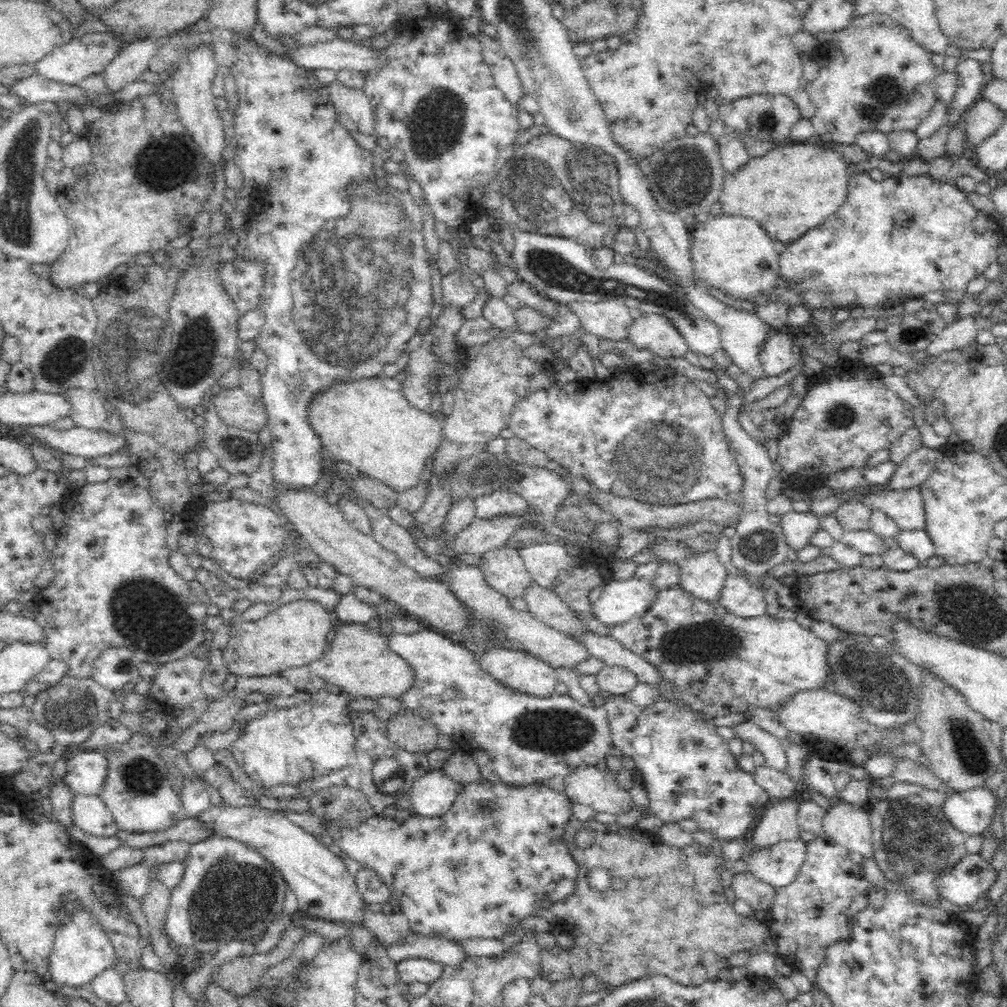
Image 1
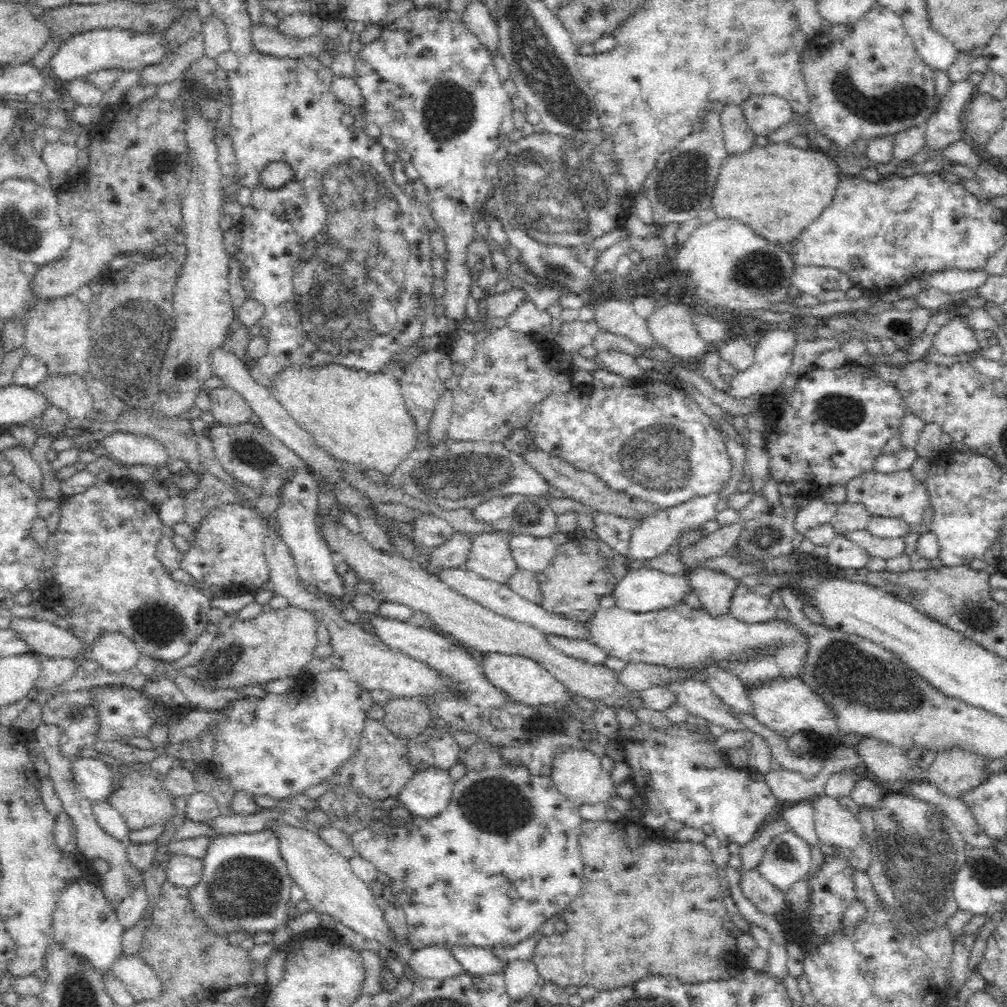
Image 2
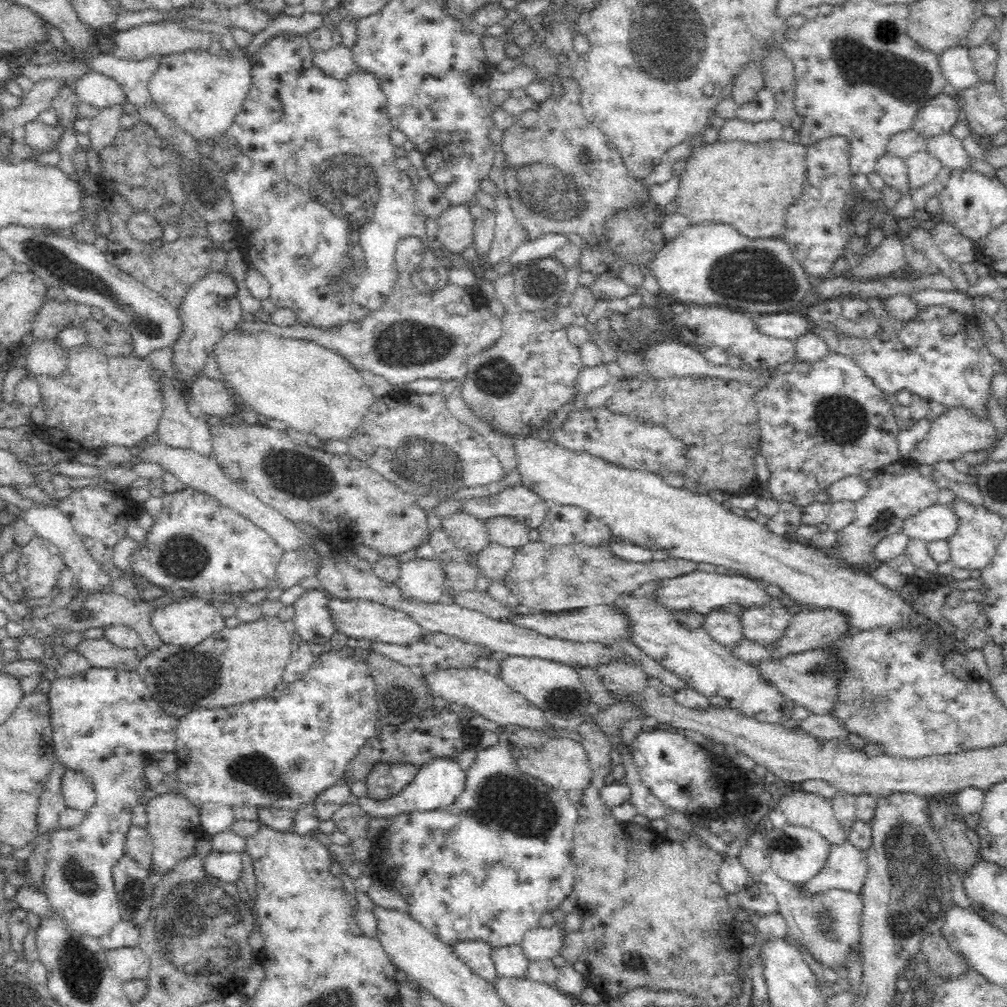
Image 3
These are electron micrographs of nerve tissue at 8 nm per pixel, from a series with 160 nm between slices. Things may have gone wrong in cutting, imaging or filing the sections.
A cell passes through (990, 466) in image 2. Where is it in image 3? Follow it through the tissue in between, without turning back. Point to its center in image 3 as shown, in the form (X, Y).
(973, 548)

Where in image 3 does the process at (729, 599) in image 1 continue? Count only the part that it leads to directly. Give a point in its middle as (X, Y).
(766, 627)

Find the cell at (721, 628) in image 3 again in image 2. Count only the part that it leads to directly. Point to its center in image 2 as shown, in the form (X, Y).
(715, 591)

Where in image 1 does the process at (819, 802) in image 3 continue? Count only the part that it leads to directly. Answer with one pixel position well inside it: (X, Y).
(848, 825)

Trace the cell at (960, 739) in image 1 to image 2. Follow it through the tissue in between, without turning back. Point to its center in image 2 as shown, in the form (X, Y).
(954, 773)

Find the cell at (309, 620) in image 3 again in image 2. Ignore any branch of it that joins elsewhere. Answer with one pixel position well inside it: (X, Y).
(310, 551)

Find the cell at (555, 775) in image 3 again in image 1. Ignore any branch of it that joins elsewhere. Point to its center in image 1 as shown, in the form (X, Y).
(587, 785)

